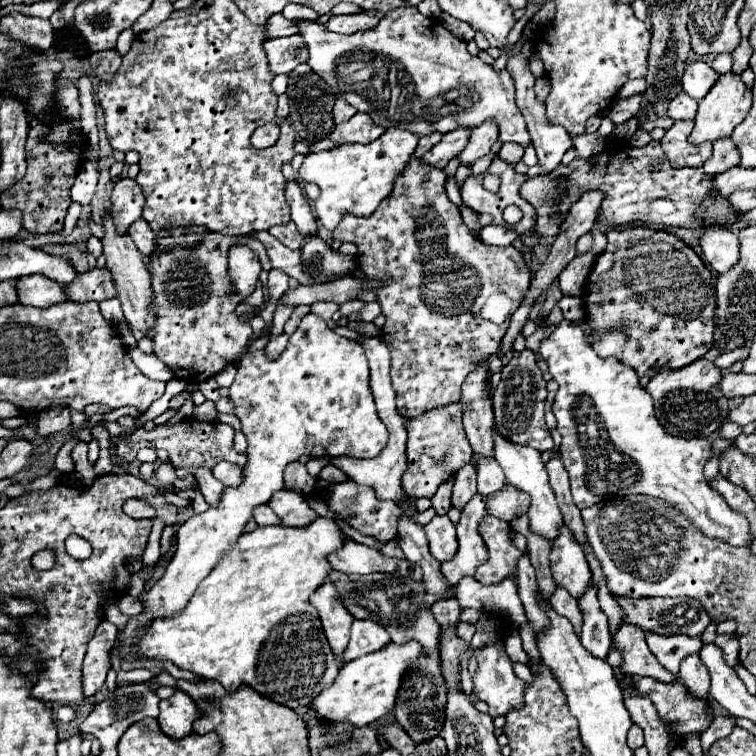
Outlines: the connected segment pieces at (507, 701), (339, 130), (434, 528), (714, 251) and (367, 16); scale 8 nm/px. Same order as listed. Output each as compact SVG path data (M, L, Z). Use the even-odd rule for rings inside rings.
M497 637L495 643L489 643L481 649L473 651L475 659L477 659L477 671L473 673L473 693L477 695L477 699L485 701L489 705L489 715L491 717L499 717L499 715L507 715L513 709L521 709L523 707L523 693L525 693L525 681L521 681L515 673L513 673L513 661L507 657L505 653L505 645L503 639Z
M357 113L349 121L335 125L335 129L331 133L331 139L339 141L339 143L347 143L347 141L371 143L381 133L383 133L383 127L373 125L373 121L371 121L371 117L367 113Z
M435 515L431 519L429 525L425 525L425 533L427 533L427 541L429 541L429 549L431 555L439 561L451 561L459 549L457 543L457 535L455 535L455 525L451 523L451 519L447 515Z
M701 229L701 249L717 273L729 271L739 261L737 233L727 233L727 229Z
M361 13L361 15L335 15L329 19L327 29L343 35L353 35L359 31L367 31L379 25L379 17L371 13Z

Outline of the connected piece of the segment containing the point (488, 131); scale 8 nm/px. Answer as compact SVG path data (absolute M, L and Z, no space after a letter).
M485 121L473 129L471 137L473 137L473 141L469 139L467 147L459 153L461 163L467 163L467 165L473 165L479 157L489 153L491 145L499 139L499 127L495 121Z

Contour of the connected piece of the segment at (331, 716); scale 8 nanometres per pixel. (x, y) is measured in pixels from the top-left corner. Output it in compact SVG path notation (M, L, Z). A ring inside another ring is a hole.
M389 643L381 651L361 655L351 663L343 663L339 675L335 677L335 683L329 689L323 689L319 697L309 705L309 709L313 709L321 721L329 723L351 723L355 727L375 723L393 709L401 677L405 669L413 661L417 661L419 653L421 653L419 643L407 643L407 645Z

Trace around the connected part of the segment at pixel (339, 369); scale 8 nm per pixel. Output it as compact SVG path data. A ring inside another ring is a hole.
M313 313L303 317L297 331L289 337L285 351L279 357L269 359L263 349L255 351L255 353L245 353L241 357L241 361L237 365L235 381L229 387L229 399L233 401L233 411L235 411L237 419L241 421L241 431L249 443L247 445L249 463L243 469L245 479L239 487L225 489L225 495L223 495L219 507L209 507L205 513L193 515L189 521L185 521L179 527L177 551L171 557L171 561L167 563L163 579L157 581L153 585L153 589L145 593L145 601L143 601L145 611L137 617L131 617L131 621L127 623L127 627L121 633L121 645L117 647L121 657L125 657L133 651L133 645L139 639L139 633L143 631L143 625L147 625L147 621L157 619L157 617L171 617L171 615L185 609L185 605L193 597L195 589L211 573L211 569L215 567L219 557L235 545L235 541L243 533L245 523L251 519L251 511L257 505L269 503L273 493L281 491L285 487L283 485L283 471L289 463L297 461L301 455L309 455L309 457L349 455L349 457L357 457L357 459L361 459L361 457L371 459L371 457L377 457L381 453L381 449L385 449L387 439L389 439L389 433L387 433L383 421L379 421L379 417L377 417L375 403L371 401L369 363L363 353L363 347L351 339L339 337L333 329L327 327L327 323L321 317L317 317Z

